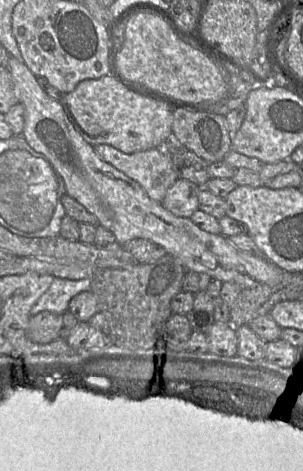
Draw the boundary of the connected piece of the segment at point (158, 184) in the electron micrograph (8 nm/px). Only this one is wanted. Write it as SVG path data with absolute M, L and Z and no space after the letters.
M100 144L94 146L94 151L101 160L121 171L130 179L136 181L153 201L161 203L168 189L178 179L169 153L163 149L158 149L158 147L141 152L125 154L110 145Z

